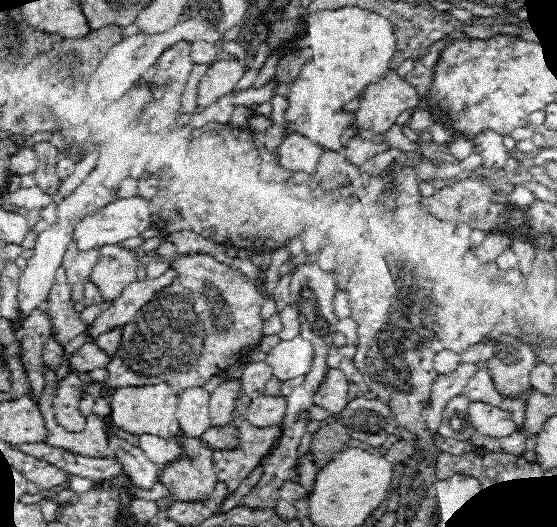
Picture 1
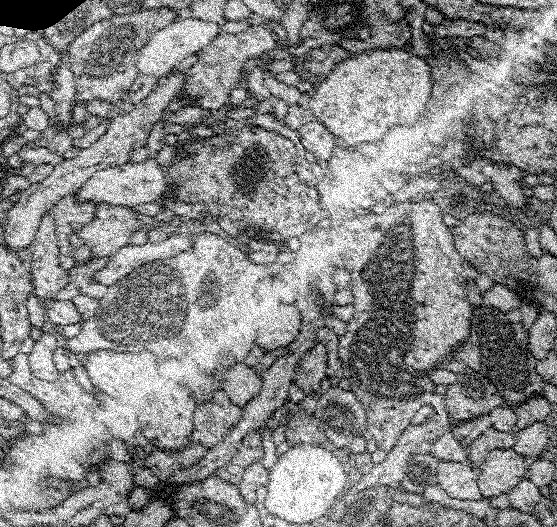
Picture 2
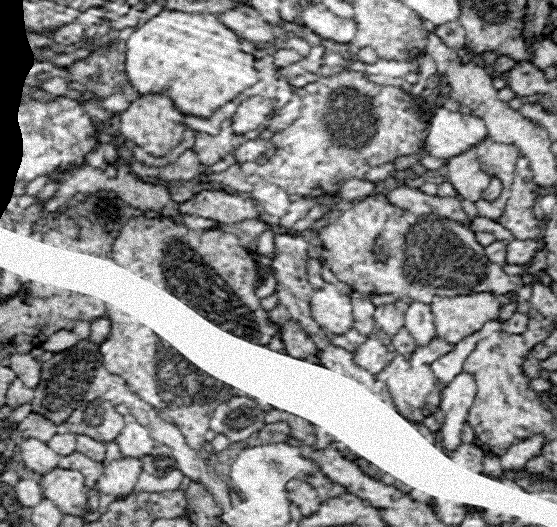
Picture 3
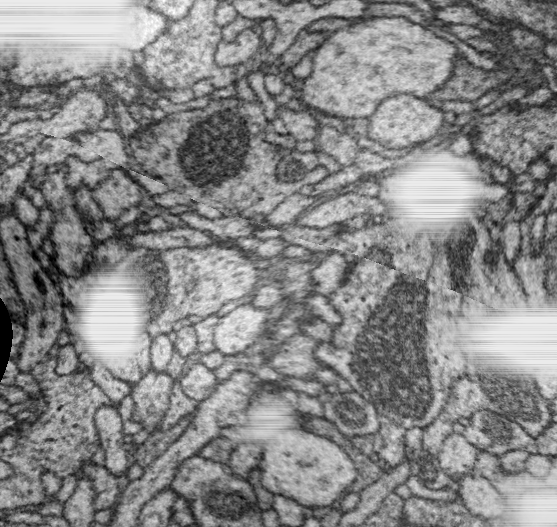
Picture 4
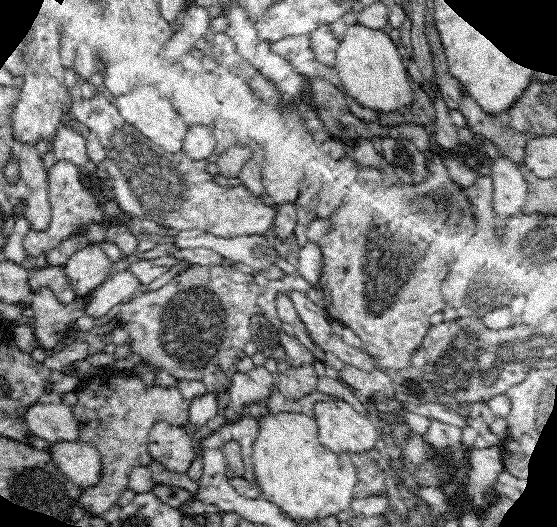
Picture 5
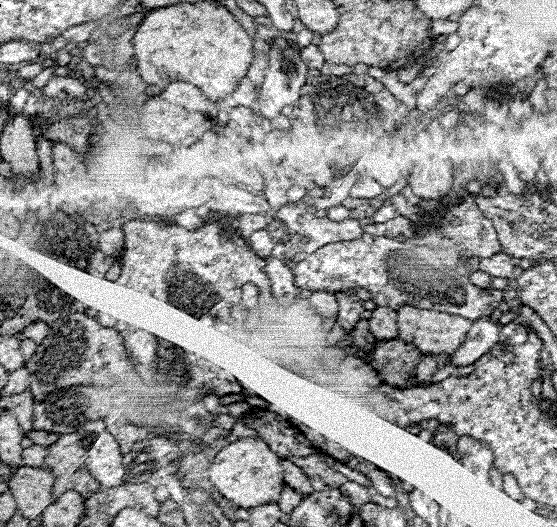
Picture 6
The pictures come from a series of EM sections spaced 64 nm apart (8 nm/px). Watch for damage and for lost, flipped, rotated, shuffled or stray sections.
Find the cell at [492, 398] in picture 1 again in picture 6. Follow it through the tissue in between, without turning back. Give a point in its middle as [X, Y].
[102, 458]

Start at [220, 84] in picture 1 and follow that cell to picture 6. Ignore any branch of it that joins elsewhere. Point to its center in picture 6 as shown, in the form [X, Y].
[318, 15]

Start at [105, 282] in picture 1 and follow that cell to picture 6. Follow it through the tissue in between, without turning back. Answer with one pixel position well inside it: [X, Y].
[430, 180]

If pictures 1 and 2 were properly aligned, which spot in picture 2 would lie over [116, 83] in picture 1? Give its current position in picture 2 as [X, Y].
[167, 60]

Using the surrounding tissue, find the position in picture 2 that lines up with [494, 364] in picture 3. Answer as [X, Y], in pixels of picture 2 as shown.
[67, 408]

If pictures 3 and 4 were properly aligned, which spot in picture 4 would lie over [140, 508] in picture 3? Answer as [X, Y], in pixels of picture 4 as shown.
[456, 526]

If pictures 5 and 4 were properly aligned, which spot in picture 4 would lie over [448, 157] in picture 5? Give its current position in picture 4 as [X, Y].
[395, 444]

